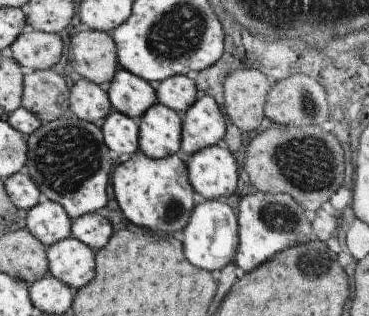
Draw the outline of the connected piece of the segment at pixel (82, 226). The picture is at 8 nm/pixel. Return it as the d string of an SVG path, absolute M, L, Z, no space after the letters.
M93 212L72 220L71 237L97 251L105 247L114 234L113 227L105 212Z

